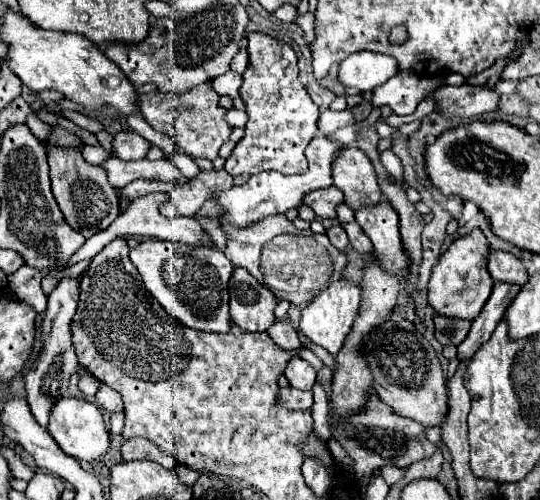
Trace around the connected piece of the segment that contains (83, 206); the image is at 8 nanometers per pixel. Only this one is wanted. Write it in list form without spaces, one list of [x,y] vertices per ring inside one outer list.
[[[47,146],[49,166],[51,166],[51,188],[53,196],[67,220],[67,224],[91,238],[95,232],[105,230],[119,216],[117,190],[107,182],[107,174],[99,166],[91,166],[83,160],[79,150]]]

